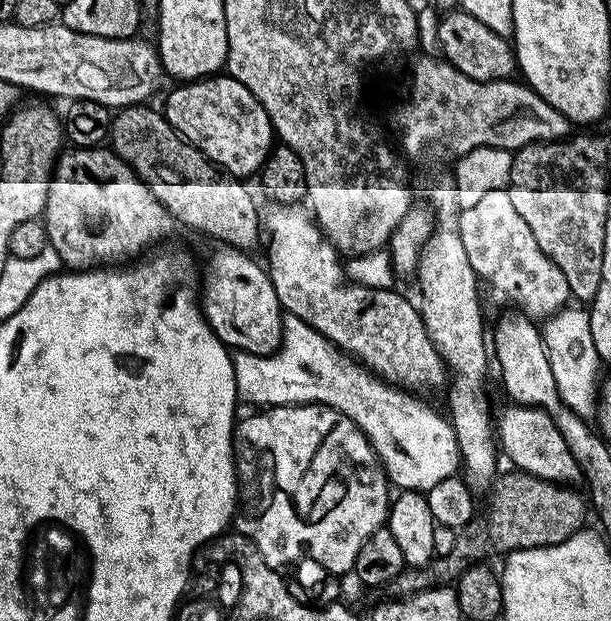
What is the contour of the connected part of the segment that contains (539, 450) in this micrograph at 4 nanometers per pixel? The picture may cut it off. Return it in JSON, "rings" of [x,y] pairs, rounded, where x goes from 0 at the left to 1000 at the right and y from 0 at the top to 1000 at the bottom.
{"rings":[[[840,647],[830,652],[830,657],[812,670],[812,713],[820,733],[828,733],[846,758],[890,770],[905,779],[944,781],[943,776],[954,771],[951,754],[899,665],[889,657]]]}

